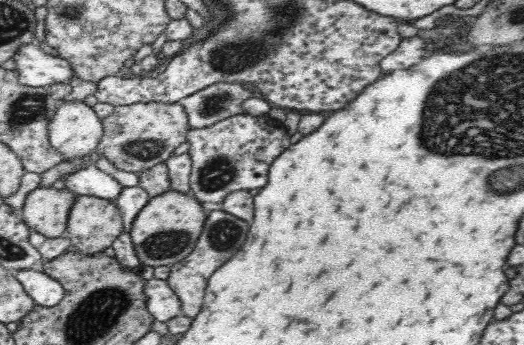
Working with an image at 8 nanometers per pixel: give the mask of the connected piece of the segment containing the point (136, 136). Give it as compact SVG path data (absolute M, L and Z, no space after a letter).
M136 102L117 106L112 114L101 121L104 134L95 152L104 156L118 170L136 174L164 163L175 148L187 141L190 130L187 112L179 102Z

